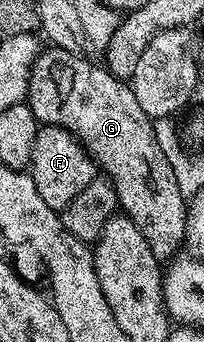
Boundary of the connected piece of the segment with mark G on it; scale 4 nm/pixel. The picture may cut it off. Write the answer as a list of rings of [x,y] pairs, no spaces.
[[[63,48],[47,49],[39,51],[30,70],[28,103],[32,114],[39,125],[60,126],[85,146],[95,165],[114,184],[121,211],[136,222],[136,230],[144,234],[152,254],[159,262],[173,260],[186,236],[188,200],[180,190],[180,182],[176,182],[172,162],[156,142],[154,120],[144,114],[129,83],[118,80],[106,67],[97,68]]]

